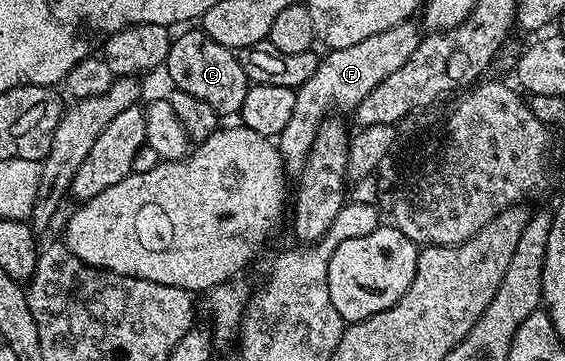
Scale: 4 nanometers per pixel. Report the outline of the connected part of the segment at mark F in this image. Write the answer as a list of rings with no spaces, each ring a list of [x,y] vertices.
[[[404,20],[398,26],[390,26],[390,30],[382,30],[382,34],[373,34],[371,38],[357,42],[354,46],[331,49],[320,59],[320,64],[298,89],[295,89],[295,102],[290,119],[277,137],[276,145],[283,160],[285,173],[292,178],[300,175],[307,160],[319,126],[336,106],[354,110],[398,66],[406,66],[406,58],[418,50],[422,39],[419,27],[415,28],[412,20]]]

